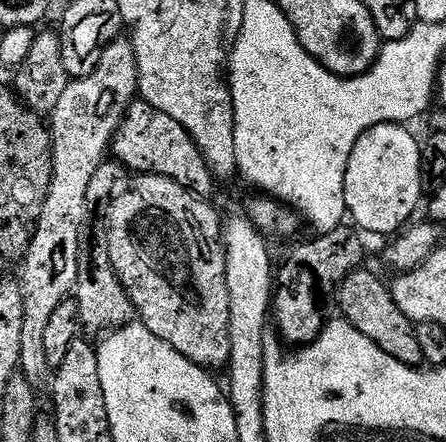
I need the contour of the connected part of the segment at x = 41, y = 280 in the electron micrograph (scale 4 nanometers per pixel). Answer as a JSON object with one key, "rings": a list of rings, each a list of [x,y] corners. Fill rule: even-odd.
{"rings":[[[119,36],[107,46],[102,47],[100,64],[83,78],[69,79],[60,92],[60,100],[50,109],[48,115],[48,129],[50,131],[50,143],[52,144],[52,180],[48,196],[44,200],[44,208],[40,208],[40,220],[36,220],[34,234],[30,237],[30,243],[26,254],[21,258],[17,267],[16,281],[20,288],[20,296],[24,304],[24,325],[20,327],[20,360],[18,370],[32,384],[35,395],[49,391],[52,386],[52,367],[45,362],[43,335],[48,320],[56,306],[69,299],[74,293],[74,285],[78,279],[78,255],[80,247],[78,241],[82,238],[82,225],[86,222],[86,205],[88,199],[88,180],[92,180],[92,172],[107,157],[111,149],[111,139],[122,124],[126,109],[138,94],[138,72],[136,70],[136,56],[129,41]]]}

